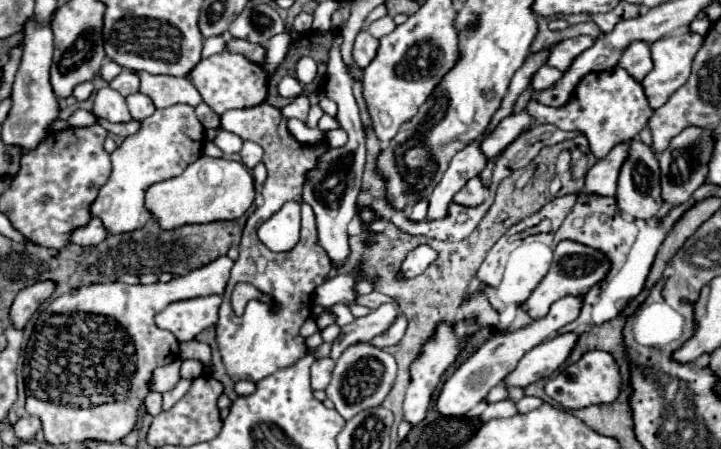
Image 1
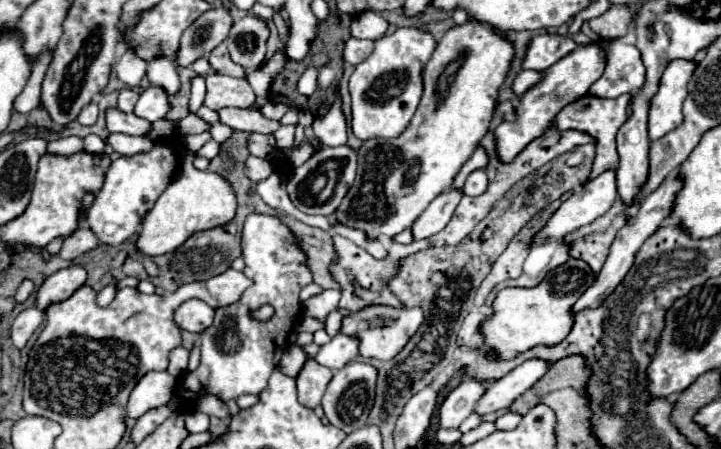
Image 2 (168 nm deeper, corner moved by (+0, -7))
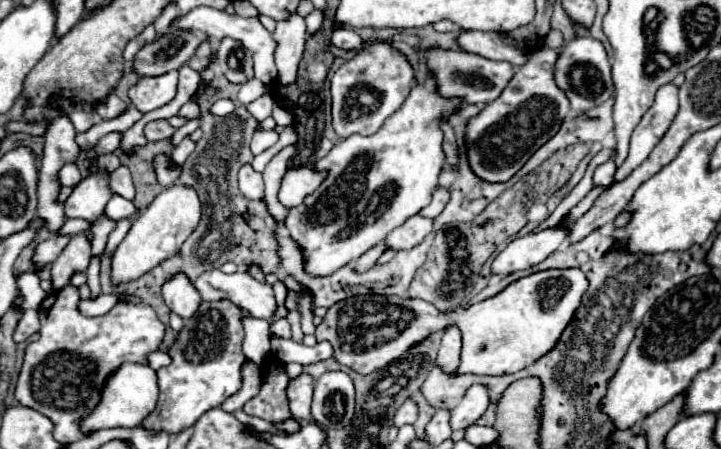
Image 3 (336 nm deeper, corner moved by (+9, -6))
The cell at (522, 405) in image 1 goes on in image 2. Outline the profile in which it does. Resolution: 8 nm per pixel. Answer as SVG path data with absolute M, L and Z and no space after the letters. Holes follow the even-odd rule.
M504 413L502 417L498 417L496 419L496 429L498 431L512 431L512 429L516 429L518 427L518 423L522 421L522 417L520 415L516 415L516 413Z

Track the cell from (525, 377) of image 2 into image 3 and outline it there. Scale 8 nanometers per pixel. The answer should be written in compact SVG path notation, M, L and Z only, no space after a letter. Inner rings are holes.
M475 384L467 390L467 394L459 400L459 404L451 410L451 428L467 428L475 424L491 404L489 400L489 386Z

